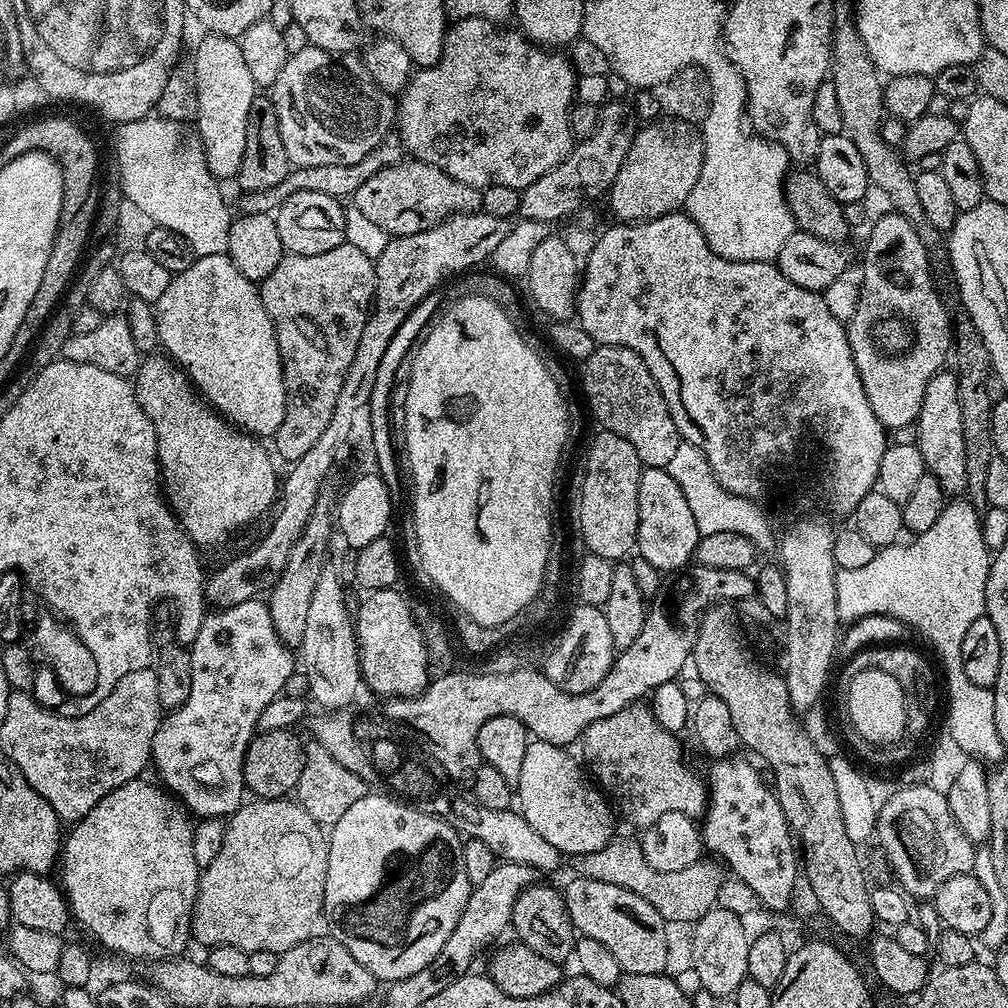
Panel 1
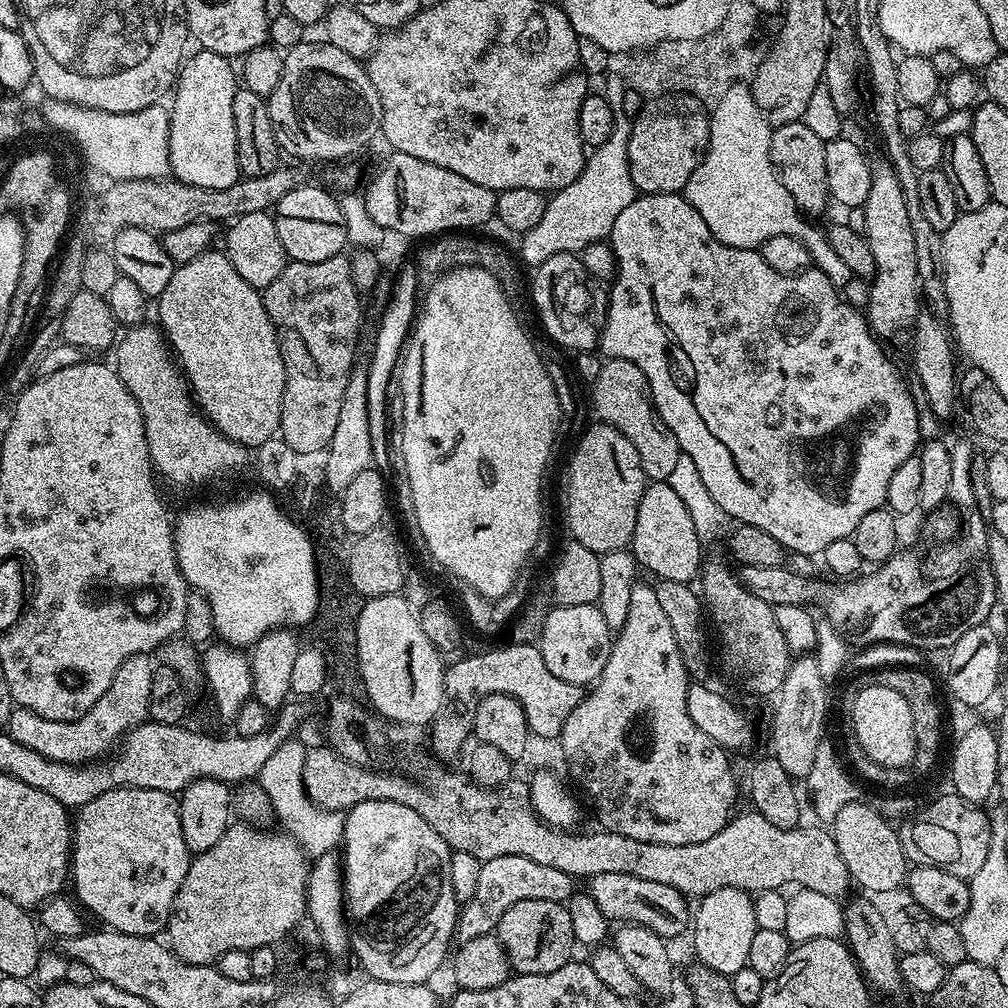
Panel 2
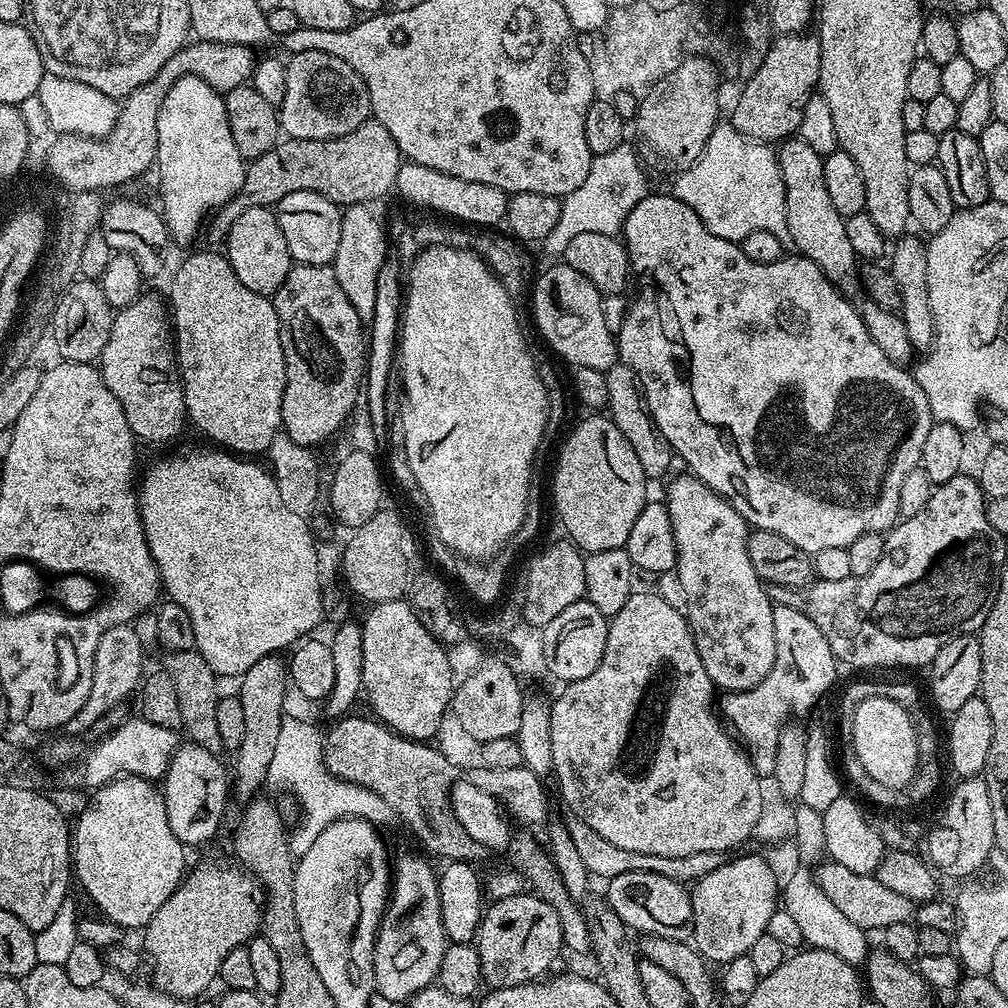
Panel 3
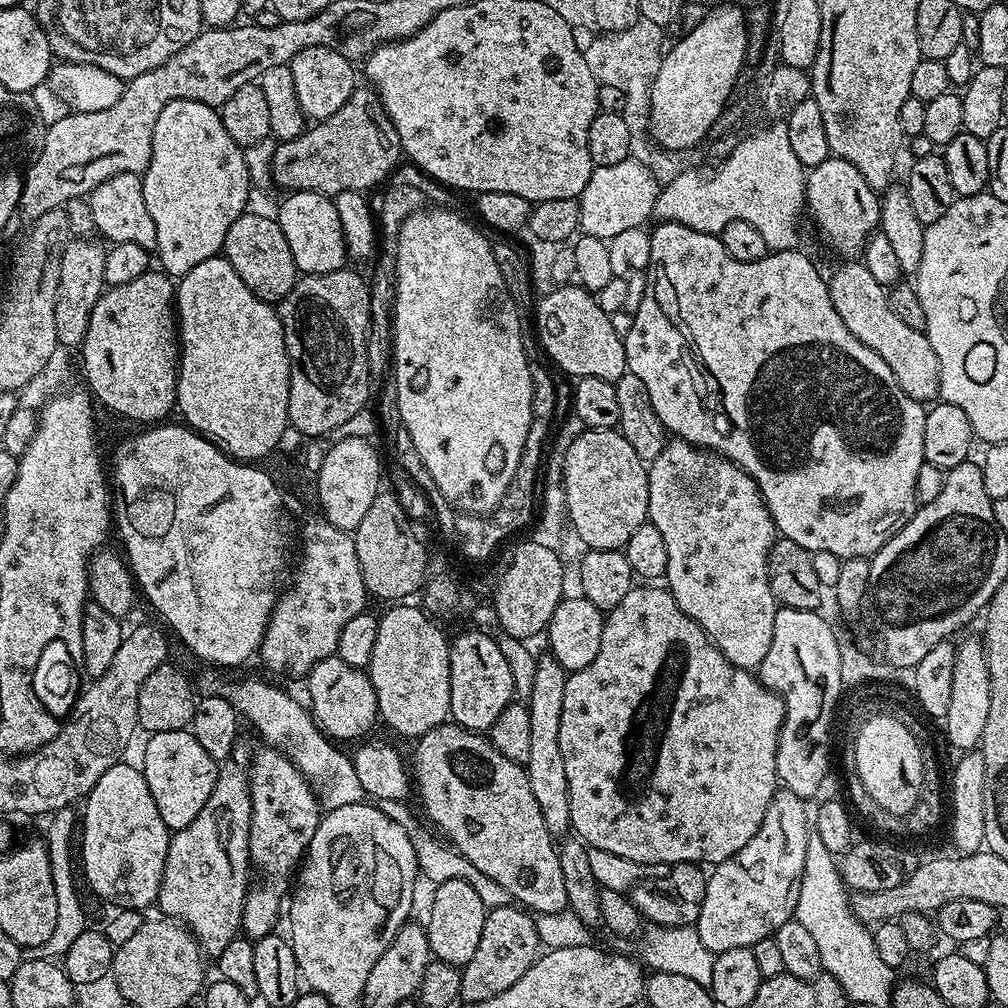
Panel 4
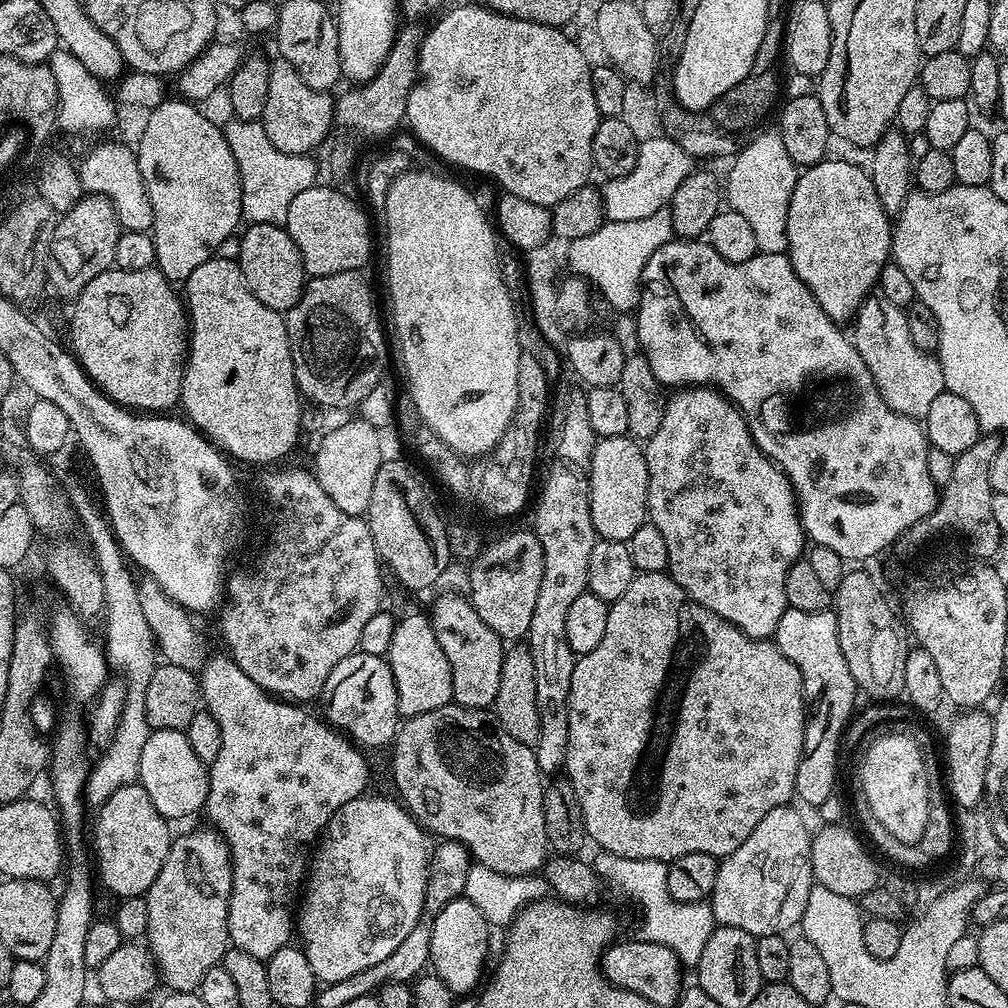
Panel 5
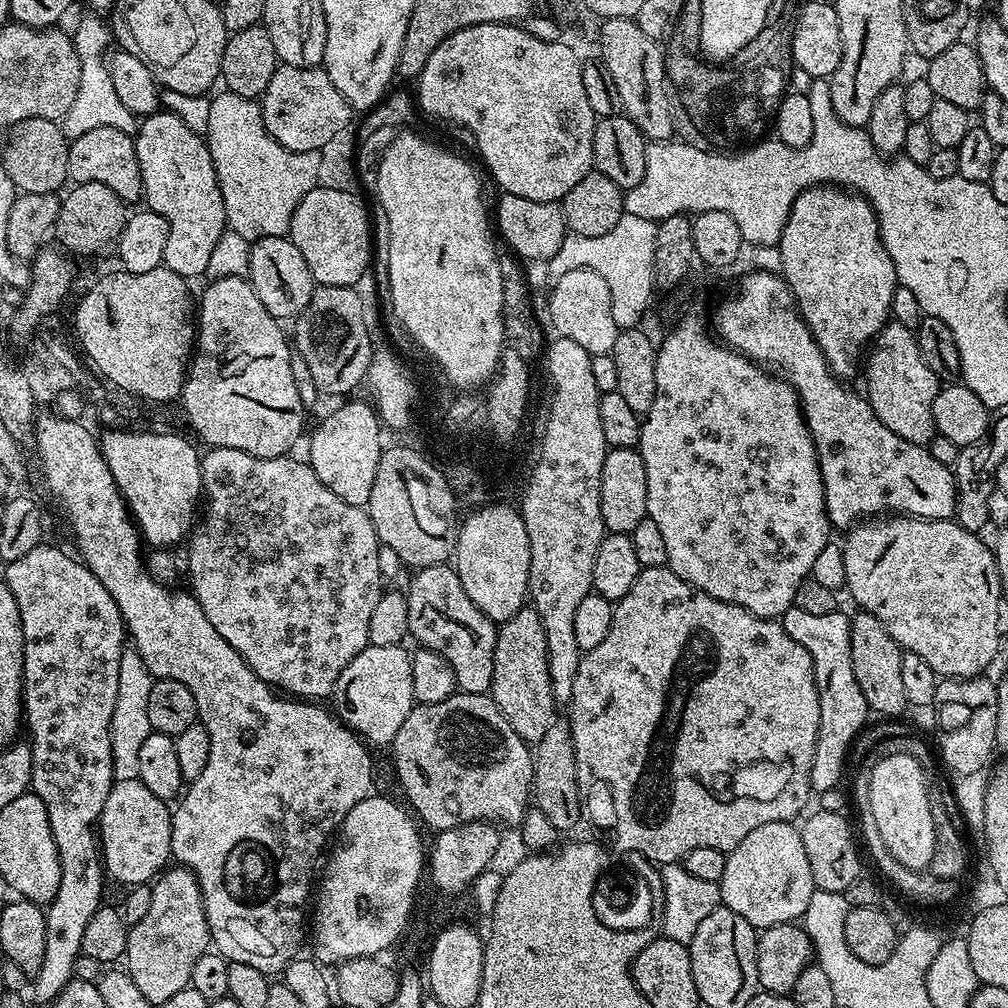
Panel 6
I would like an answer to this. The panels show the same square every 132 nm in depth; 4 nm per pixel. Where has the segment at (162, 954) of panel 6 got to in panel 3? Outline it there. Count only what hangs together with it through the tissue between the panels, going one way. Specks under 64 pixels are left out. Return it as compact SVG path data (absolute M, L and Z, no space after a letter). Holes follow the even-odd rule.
M279 655L263 656L239 677L238 695L242 702L242 711L246 717L246 734L242 737L239 748L235 749L236 772L234 768L234 792L245 798L252 798L265 786L273 759L274 746L277 745L278 730L286 715L284 699L290 693L290 677L285 661Z

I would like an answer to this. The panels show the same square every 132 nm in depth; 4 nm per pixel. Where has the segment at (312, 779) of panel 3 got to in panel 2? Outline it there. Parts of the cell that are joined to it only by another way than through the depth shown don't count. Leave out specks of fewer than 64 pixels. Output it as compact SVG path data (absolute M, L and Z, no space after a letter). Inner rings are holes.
M289 738L270 756L258 777L258 783L264 789L277 821L285 832L294 837L306 856L315 858L333 853L342 843L345 832L346 814L319 808L305 792L301 780L301 768L305 764L307 749L297 738Z

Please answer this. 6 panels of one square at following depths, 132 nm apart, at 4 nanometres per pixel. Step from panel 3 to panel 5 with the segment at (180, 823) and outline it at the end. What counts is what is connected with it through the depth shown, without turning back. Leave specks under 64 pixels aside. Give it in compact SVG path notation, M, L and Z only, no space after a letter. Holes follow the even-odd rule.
M157 728L149 731L146 747L142 750L139 784L150 794L154 810L169 822L180 820L191 812L199 813L208 797L209 765L203 764L190 750L190 742L183 731L175 728Z

